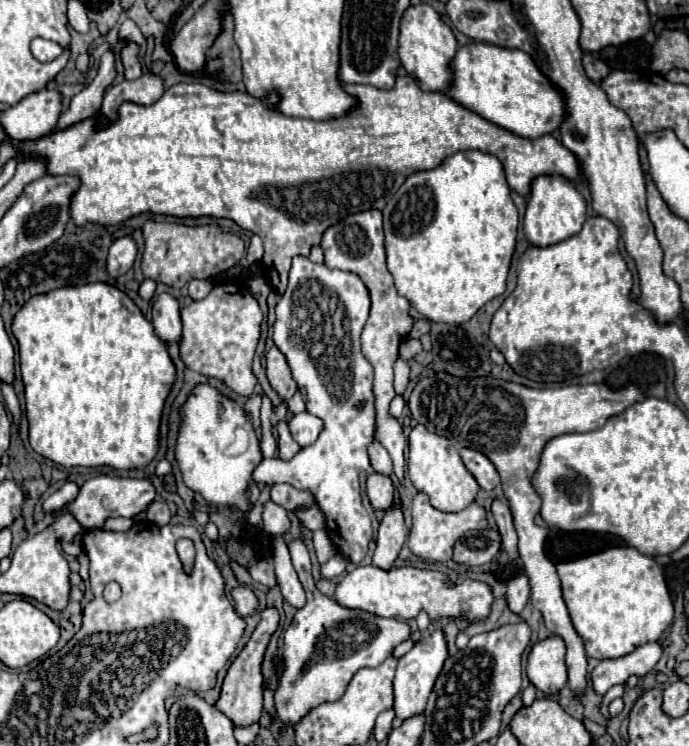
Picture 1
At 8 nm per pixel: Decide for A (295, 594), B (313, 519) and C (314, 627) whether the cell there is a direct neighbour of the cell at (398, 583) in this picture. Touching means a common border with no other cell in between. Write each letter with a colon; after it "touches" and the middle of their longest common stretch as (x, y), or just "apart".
A: apart
B: apart
C: touches (367, 611)

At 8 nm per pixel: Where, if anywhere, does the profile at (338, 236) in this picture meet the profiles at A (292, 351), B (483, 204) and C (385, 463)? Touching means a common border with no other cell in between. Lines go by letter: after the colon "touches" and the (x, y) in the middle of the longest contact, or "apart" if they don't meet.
A: touches (360, 335)
B: touches (386, 263)
C: touches (388, 454)

